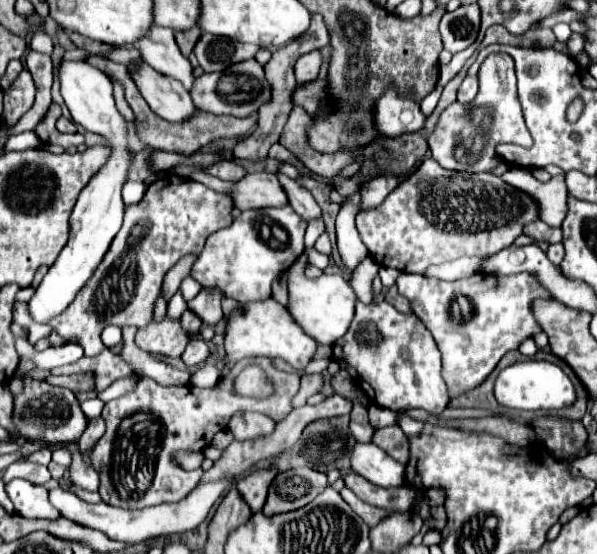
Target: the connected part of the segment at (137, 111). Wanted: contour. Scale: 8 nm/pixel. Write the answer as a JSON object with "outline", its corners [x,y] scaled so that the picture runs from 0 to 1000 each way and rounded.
{"outline":[[[147,103],[147,114],[161,117],[164,125],[178,128],[181,135],[191,135],[201,150],[208,150],[211,157],[211,182],[218,190],[218,197],[224,200],[224,229],[228,229],[228,240],[231,247],[238,251],[241,262],[255,265],[255,269],[278,269],[278,273],[298,273],[298,276],[328,276],[332,269],[338,269],[342,262],[355,258],[355,255],[402,255],[425,226],[429,226],[429,215],[432,208],[422,208],[415,215],[395,215],[395,211],[365,211],[365,208],[355,208],[355,204],[342,204],[342,200],[328,200],[318,215],[312,218],[302,218],[302,222],[285,222],[265,208],[258,208],[251,200],[251,193],[245,190],[245,182],[238,179],[238,171],[231,171],[231,161],[224,157],[218,135],[211,132],[211,117],[198,117],[198,114],[188,114],[188,110],[178,110],[171,103]]]}

